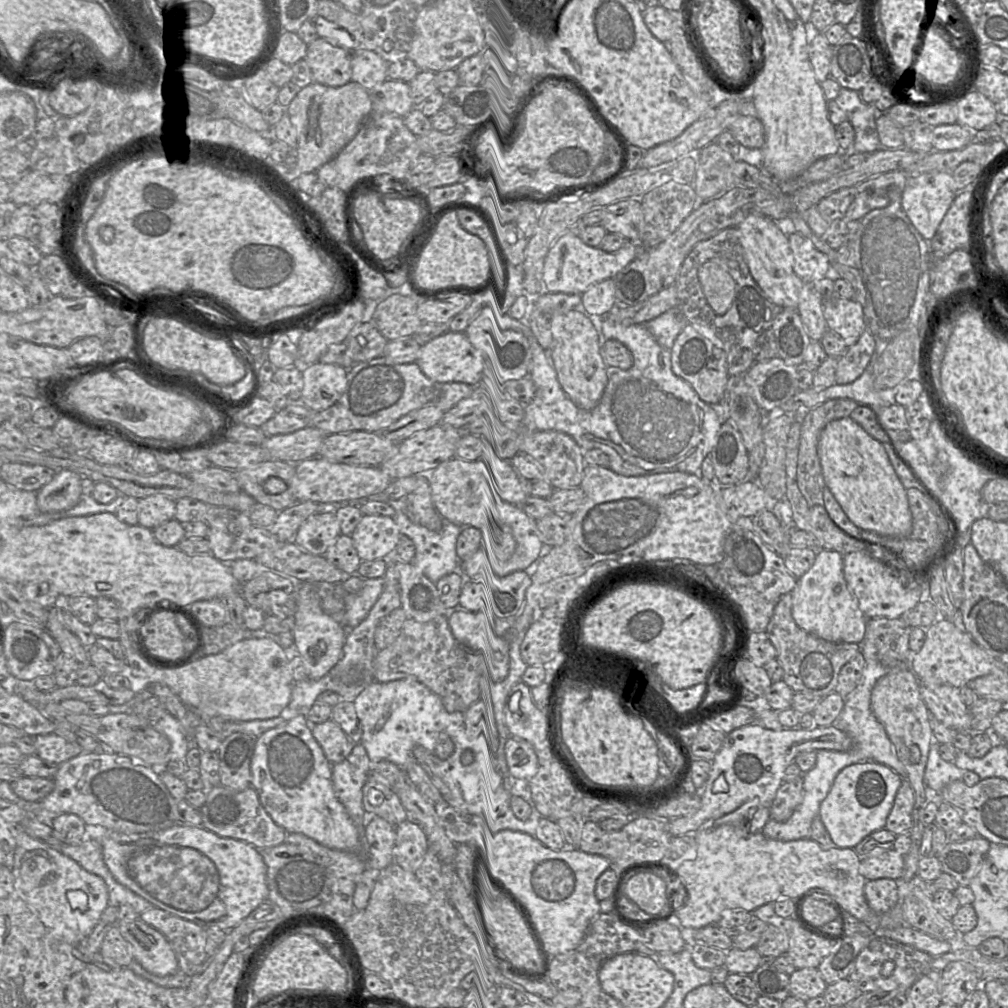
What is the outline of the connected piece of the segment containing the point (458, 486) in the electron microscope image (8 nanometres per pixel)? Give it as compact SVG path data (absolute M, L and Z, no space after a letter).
M451 458L440 463L426 478L433 505L445 522L451 522L461 529L473 527L480 530L481 548L485 549L497 576L504 577L516 571L525 571L532 576L538 558L552 547L542 543L535 519L527 515L520 505L510 504L500 498L484 461Z

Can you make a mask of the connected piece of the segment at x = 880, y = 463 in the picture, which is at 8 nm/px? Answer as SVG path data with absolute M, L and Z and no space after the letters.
M849 417L829 422L820 433L817 449L825 486L855 526L883 537L900 537L903 540L932 539L930 529L920 529L917 536L909 536L912 530L912 512L906 490L883 444L872 438L860 425Z

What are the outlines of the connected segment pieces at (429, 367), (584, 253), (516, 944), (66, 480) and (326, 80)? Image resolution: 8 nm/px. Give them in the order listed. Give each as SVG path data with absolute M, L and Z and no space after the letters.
M448 331L422 345L415 363L436 384L460 382L477 386L485 368L485 361L483 352L472 345L464 332Z
M567 233L549 249L543 260L542 281L544 291L581 295L590 286L606 279L613 279L623 268L645 250L641 242L627 241L616 252L605 252L599 247L585 244L578 236Z
M481 861L478 864L477 889L480 901L480 910L487 931L493 937L501 953L515 966L533 975L541 976L549 969L548 958L535 936L526 916L512 899L493 888L490 884L490 875Z
M56 471L53 479L36 492L40 512L59 512L74 507L85 493L85 484L86 479L76 472Z
M318 38L308 45L304 59L311 69L314 83L339 87L351 81L352 51L350 50Z

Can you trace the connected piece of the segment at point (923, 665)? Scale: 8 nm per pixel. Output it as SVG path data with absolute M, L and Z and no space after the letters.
M938 619L926 629L925 642L910 660L910 669L921 685L947 685L954 688L966 687L972 680L993 672L997 661L979 647L972 637L959 630L953 622Z

